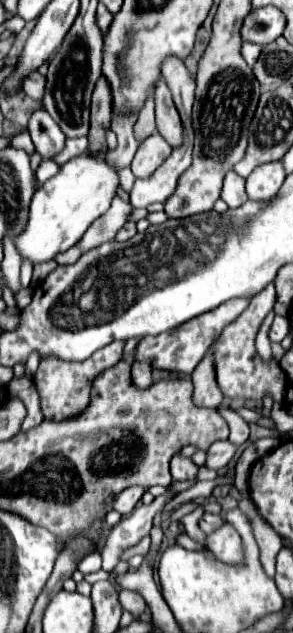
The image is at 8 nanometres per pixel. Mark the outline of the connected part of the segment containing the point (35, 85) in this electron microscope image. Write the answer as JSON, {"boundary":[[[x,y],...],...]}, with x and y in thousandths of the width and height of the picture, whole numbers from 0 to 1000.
{"boundary":[[[109,114],[89,126],[82,126],[82,148],[102,152],[123,161],[143,161],[150,155],[150,139],[157,139],[157,123],[137,114]]]}

